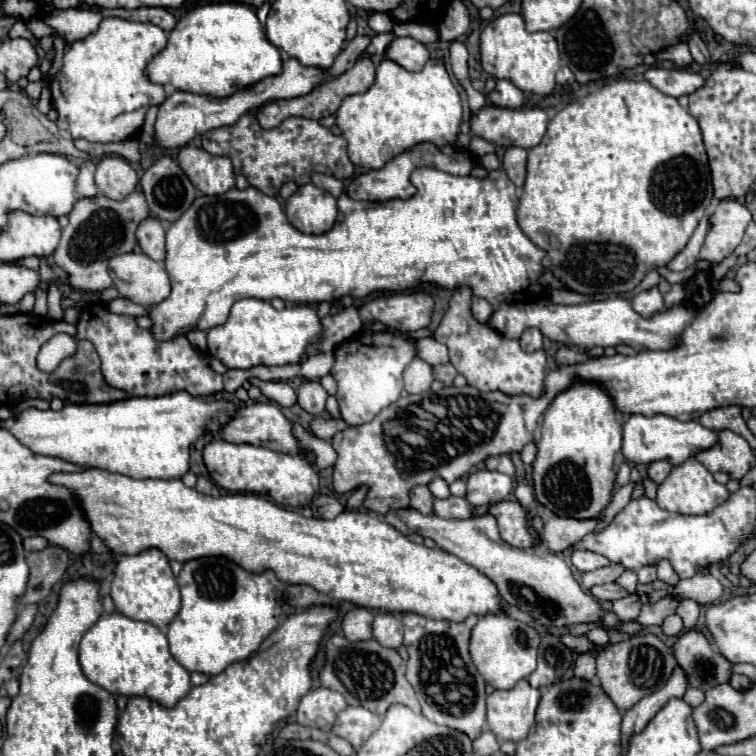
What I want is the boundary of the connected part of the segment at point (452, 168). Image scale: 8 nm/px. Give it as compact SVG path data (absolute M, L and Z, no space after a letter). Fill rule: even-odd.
M424 142L424 144L418 144L406 152L402 152L400 156L396 156L394 160L390 160L384 168L380 170L370 170L366 174L360 174L358 178L354 178L348 186L348 196L352 196L352 200L370 200L370 202L380 202L380 200L392 200L392 198L402 198L406 200L408 196L414 196L414 186L410 184L410 174L416 170L416 168L422 168L422 166L428 166L428 168L436 168L436 170L442 170L442 172L448 172L452 176L468 176L472 166L474 166L474 160L472 156L466 152L456 152L452 156L444 156L434 144L430 142Z

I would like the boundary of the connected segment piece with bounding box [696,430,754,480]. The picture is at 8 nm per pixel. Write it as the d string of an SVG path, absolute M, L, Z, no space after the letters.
M720 430L720 444L716 444L716 448L708 448L708 452L700 452L696 458L710 472L726 470L738 480L754 466L754 452L748 442L730 430Z

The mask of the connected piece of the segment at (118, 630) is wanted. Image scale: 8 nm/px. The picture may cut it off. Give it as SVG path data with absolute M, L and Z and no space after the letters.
M120 612L100 616L98 622L82 636L80 666L90 682L106 688L114 696L148 696L168 708L192 690L190 672L174 660L160 628L132 620Z

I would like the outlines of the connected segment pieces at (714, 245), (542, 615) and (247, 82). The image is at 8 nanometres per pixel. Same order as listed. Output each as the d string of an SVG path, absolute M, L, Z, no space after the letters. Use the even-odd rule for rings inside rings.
M722 200L710 216L712 228L700 250L700 258L708 262L722 262L740 244L752 216L738 200Z
M400 508L400 510L386 512L384 520L406 536L420 534L424 538L432 538L438 548L458 556L466 564L484 572L498 586L500 596L508 604L518 606L522 612L530 614L534 620L540 620L550 628L600 622L602 628L606 630L610 628L628 636L644 630L642 624L634 620L622 622L612 610L604 610L602 604L592 594L586 594L582 590L580 582L574 578L572 568L558 554L550 552L546 544L526 548L526 550L512 548L510 544L506 544L498 534L494 516L476 514L466 520L444 520L444 518L438 518L436 514L420 516L420 512L416 512L414 508Z
M238 2L206 4L188 11L170 32L166 48L160 54L156 54L146 66L146 74L154 84L172 84L176 90L214 96L214 98L230 96L232 84L238 88L246 88L280 72L282 72L280 50L268 42L264 34L264 26L260 24L254 8Z

